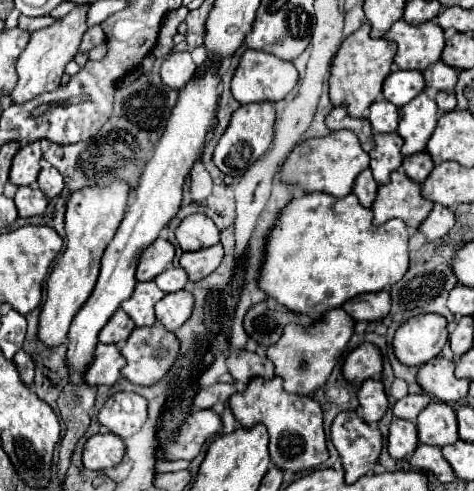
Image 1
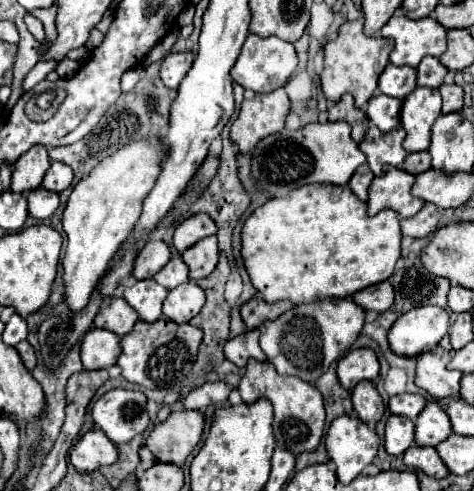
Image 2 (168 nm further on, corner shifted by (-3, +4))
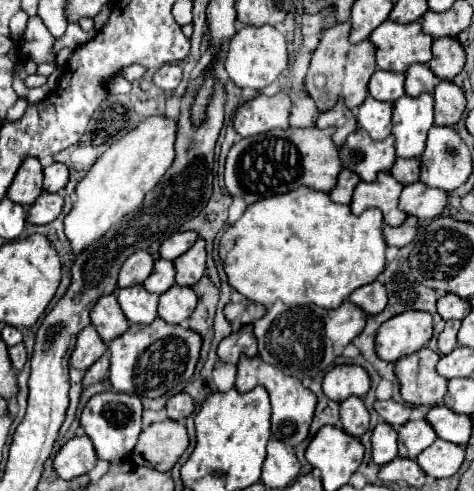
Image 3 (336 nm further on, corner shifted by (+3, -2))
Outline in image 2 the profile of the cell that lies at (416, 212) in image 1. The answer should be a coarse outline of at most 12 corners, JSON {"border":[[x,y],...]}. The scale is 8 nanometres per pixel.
{"border":[[390,167],[370,185],[368,213],[392,209],[414,217],[424,201],[412,197],[414,175]]}

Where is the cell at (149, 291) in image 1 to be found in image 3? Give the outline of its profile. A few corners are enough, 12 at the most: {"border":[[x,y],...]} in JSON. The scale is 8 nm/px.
{"border":[[144,285],[118,291],[130,323],[152,323],[158,295]]}

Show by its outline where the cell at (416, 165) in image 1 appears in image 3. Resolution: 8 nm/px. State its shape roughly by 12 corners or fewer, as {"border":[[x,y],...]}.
{"border":[[396,159],[390,175],[402,185],[420,179],[418,159]]}

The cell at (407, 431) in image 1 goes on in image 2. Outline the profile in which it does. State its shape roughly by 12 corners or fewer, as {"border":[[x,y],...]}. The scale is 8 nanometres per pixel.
{"border":[[390,415],[384,449],[402,455],[414,443],[414,423]]}

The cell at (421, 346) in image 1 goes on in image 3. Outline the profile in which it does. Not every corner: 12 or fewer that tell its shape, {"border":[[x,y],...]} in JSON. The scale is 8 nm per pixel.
{"border":[[404,311],[376,335],[376,353],[398,361],[426,347],[432,315]]}

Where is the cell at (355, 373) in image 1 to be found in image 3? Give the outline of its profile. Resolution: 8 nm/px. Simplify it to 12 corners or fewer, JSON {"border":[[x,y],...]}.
{"border":[[336,365],[324,377],[332,401],[364,397],[370,375],[360,365]]}

